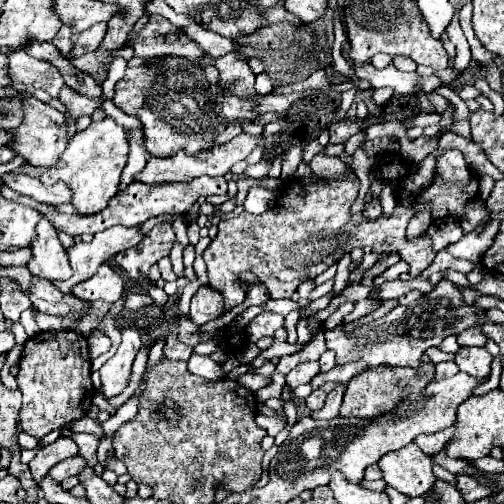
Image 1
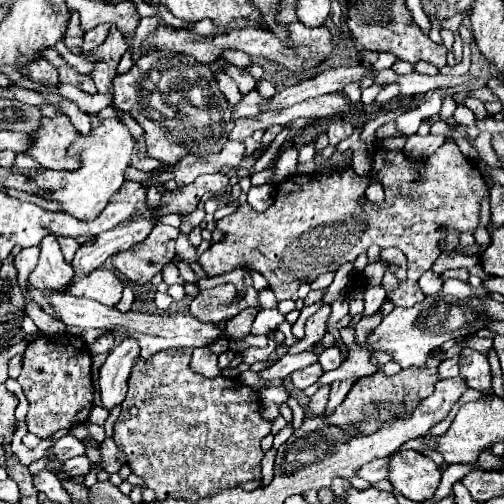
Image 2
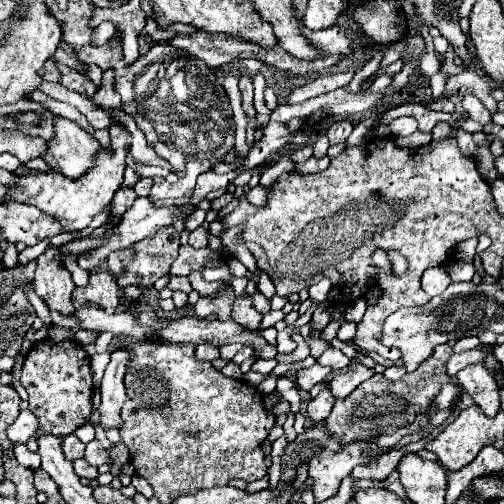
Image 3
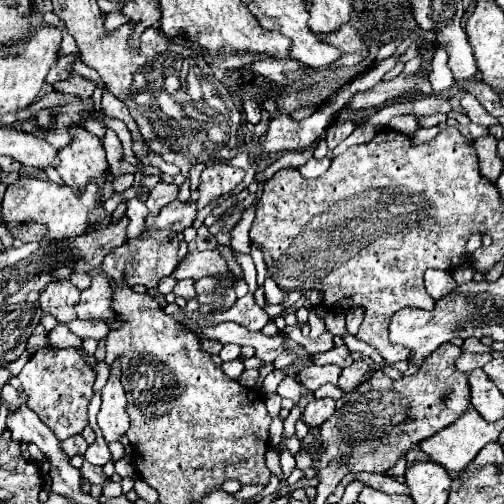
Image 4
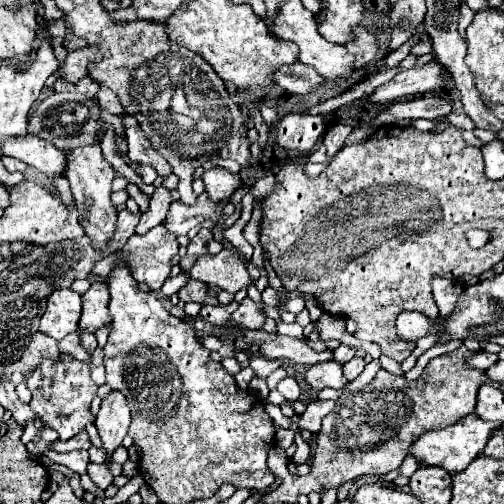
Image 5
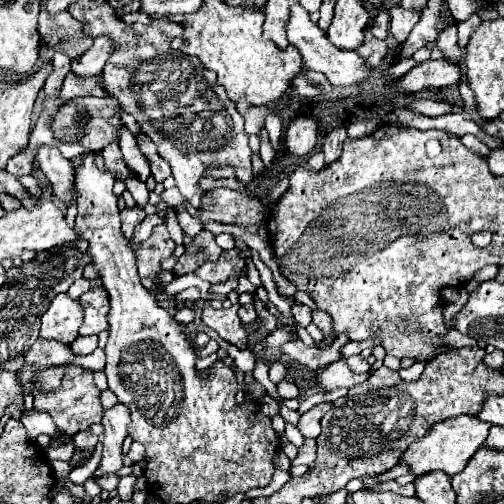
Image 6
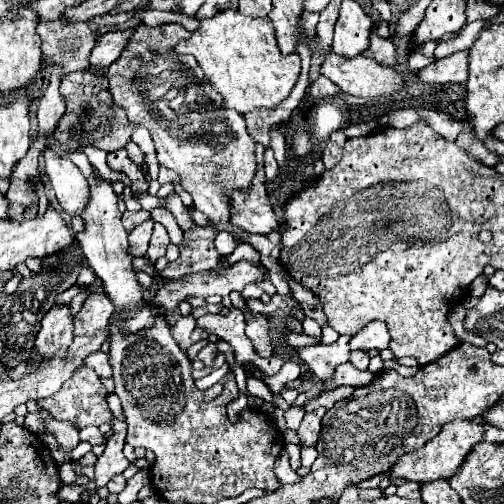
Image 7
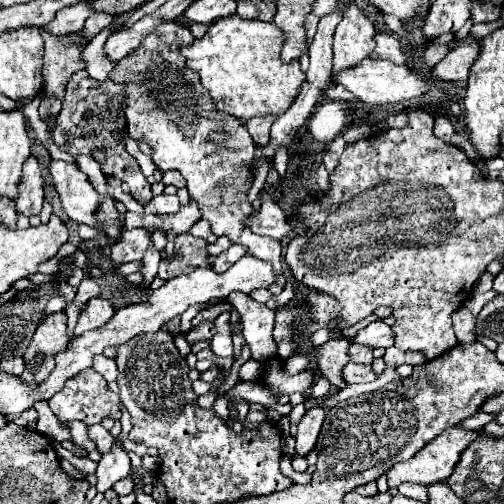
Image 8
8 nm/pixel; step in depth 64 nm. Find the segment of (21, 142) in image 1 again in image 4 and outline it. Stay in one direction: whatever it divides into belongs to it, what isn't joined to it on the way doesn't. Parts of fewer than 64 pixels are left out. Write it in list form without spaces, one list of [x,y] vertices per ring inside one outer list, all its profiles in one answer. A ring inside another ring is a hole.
[[[70,126],[70,144],[58,150],[56,170],[72,188],[82,188],[86,182],[102,182],[108,170],[106,154],[100,138],[80,126]]]

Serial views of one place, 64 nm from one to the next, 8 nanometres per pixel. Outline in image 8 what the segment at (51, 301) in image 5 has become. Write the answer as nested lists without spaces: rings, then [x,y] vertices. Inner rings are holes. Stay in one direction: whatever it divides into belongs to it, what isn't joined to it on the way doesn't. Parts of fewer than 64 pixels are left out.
[[[64,312],[48,314],[46,320],[38,326],[30,350],[24,356],[22,380],[34,380],[36,384],[46,380],[50,370],[54,368],[54,354],[62,352],[66,346],[68,346],[66,314]]]

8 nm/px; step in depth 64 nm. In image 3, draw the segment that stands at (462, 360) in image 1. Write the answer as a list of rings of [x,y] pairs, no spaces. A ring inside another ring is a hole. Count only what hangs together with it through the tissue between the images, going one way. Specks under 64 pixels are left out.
[[[470,364],[462,368],[456,376],[458,384],[474,398],[474,404],[482,408],[486,416],[494,416],[500,408],[500,396],[498,396],[498,386],[488,372],[486,364]]]

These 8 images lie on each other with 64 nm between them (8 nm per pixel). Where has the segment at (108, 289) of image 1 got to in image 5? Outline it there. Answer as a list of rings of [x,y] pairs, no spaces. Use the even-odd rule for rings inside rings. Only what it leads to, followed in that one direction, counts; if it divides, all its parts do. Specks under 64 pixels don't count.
[[[94,282],[92,288],[82,294],[82,316],[80,316],[80,328],[94,332],[96,328],[104,326],[110,322],[108,314],[108,284],[104,282]]]

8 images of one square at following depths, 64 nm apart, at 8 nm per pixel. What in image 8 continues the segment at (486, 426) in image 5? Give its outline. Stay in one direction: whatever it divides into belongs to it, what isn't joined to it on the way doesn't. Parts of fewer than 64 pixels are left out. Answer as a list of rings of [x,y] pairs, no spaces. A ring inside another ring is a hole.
[[[452,426],[448,430],[444,430],[440,436],[436,436],[432,442],[428,442],[420,452],[416,452],[410,460],[398,462],[394,464],[394,468],[390,468],[388,472],[388,486],[396,488],[402,482],[416,482],[416,484],[434,484],[434,482],[444,482],[448,480],[448,476],[454,472],[456,462],[460,460],[458,456],[464,452],[464,448],[468,448],[468,444],[472,440],[476,440],[478,432],[476,430],[468,430],[464,426]]]

